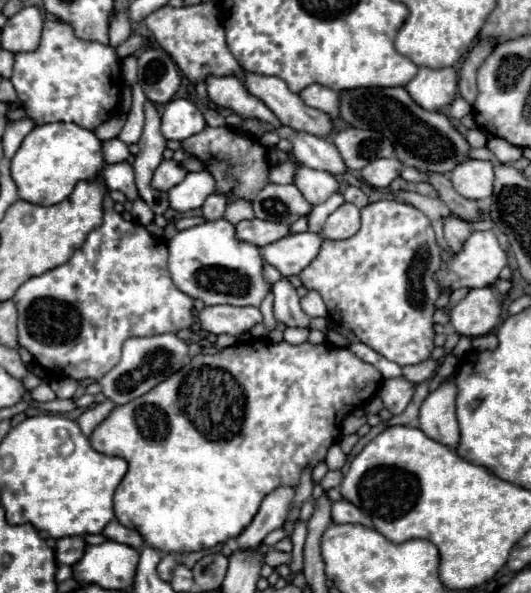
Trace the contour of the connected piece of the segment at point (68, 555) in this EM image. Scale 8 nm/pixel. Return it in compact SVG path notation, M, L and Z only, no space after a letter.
M67 536L59 538L55 542L55 552L57 552L57 562L59 564L75 564L81 560L85 548L85 540L81 536Z

